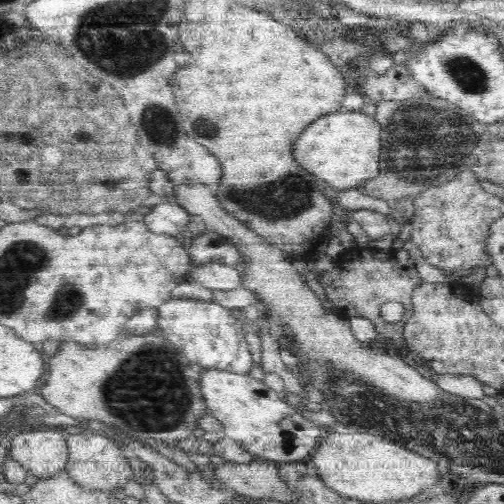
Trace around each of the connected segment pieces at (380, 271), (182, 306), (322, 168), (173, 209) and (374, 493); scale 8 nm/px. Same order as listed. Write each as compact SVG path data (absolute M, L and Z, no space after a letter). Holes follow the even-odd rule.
M368 249L363 250L362 258L339 258L334 261L334 267L324 274L318 274L317 279L324 288L328 300L332 302L333 308L344 318L361 316L370 319L380 334L380 340L391 338L400 354L403 354L405 342L403 339L403 328L408 322L409 315L413 311L411 294L414 288L422 283L418 271L412 264L403 265L396 258L378 260L373 258L372 252L366 256ZM386 302L400 302L405 308L405 314L398 322L390 323L380 316L380 306Z
M170 298L157 308L157 326L161 333L188 360L204 368L218 369L236 374L249 374L252 352L243 337L245 329L230 314L230 309L218 303L195 298Z
M360 110L334 112L312 122L294 144L294 160L334 190L350 190L379 175L380 125Z
M161 199L152 208L143 211L143 221L150 229L150 232L180 237L184 231L187 231L186 225L190 214L179 204L176 204L175 199Z
M327 430L312 453L311 464L328 488L364 503L410 499L426 490L436 489L441 480L436 462L428 457L406 450L392 440L359 430Z

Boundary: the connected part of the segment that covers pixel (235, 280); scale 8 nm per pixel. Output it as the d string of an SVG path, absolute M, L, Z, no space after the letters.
M219 262L198 265L189 273L189 278L210 290L232 290L243 286L235 267Z

